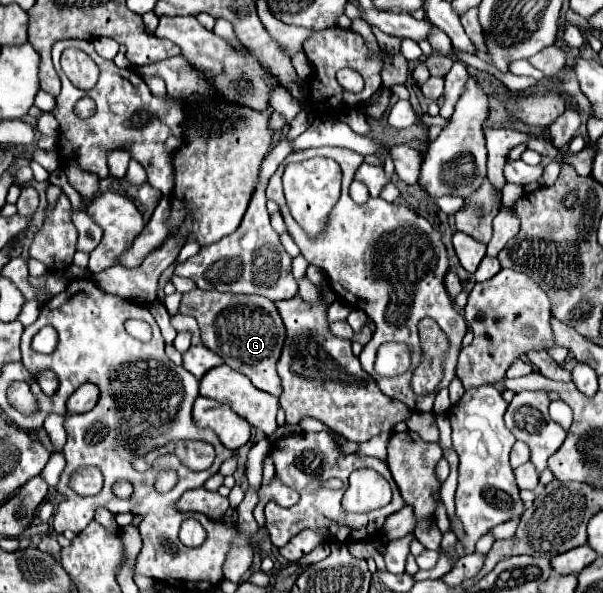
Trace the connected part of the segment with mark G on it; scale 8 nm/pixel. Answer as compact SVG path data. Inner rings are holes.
M192 289L182 295L180 313L196 317L202 331L202 343L218 353L232 369L244 373L256 389L276 397L282 393L280 377L276 375L276 363L284 345L286 331L270 299Z

